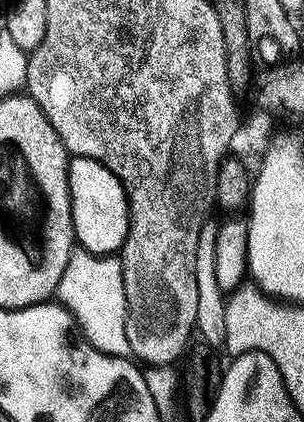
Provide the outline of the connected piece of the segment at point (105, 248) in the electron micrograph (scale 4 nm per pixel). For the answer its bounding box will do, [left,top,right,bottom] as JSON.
[68,156,130,256]

